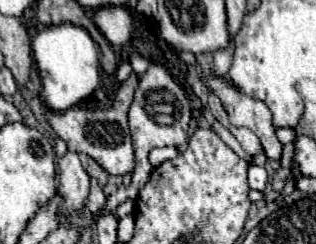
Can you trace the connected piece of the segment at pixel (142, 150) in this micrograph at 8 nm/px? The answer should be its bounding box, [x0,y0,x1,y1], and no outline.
[101,64,192,213]

